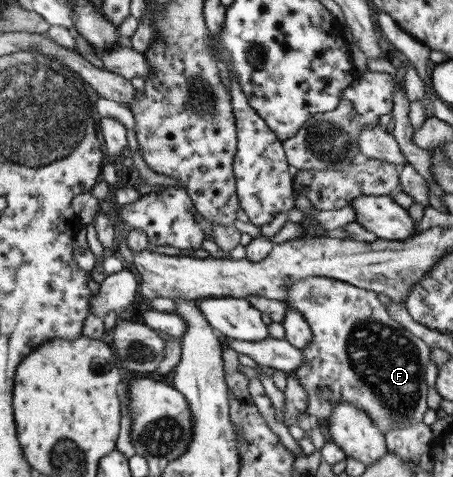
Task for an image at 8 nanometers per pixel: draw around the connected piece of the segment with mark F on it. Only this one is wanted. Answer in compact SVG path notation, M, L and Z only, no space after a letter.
M308 276L288 284L284 303L306 321L312 334L310 343L303 350L304 363L294 369L292 374L306 390L306 413L314 415L317 424L324 427L325 441L330 441L328 418L336 402L350 402L352 406L364 410L382 435L390 428L404 428L422 421L424 413L428 411L425 373L429 348L388 316L376 292L352 286L336 278Z

